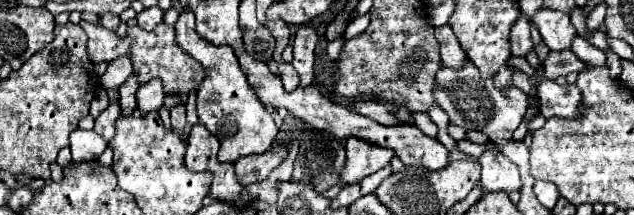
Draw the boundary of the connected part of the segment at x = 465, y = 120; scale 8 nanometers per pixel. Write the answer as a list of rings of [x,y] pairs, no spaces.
[[[468,62],[462,70],[442,68],[436,74],[436,90],[434,98],[438,106],[450,116],[450,122],[456,126],[466,126],[470,130],[478,130],[490,136],[492,142],[508,142],[512,140],[514,130],[522,122],[526,108],[528,108],[528,96],[514,88],[508,88],[508,92],[502,92],[494,88],[492,80],[482,80],[478,68]]]

